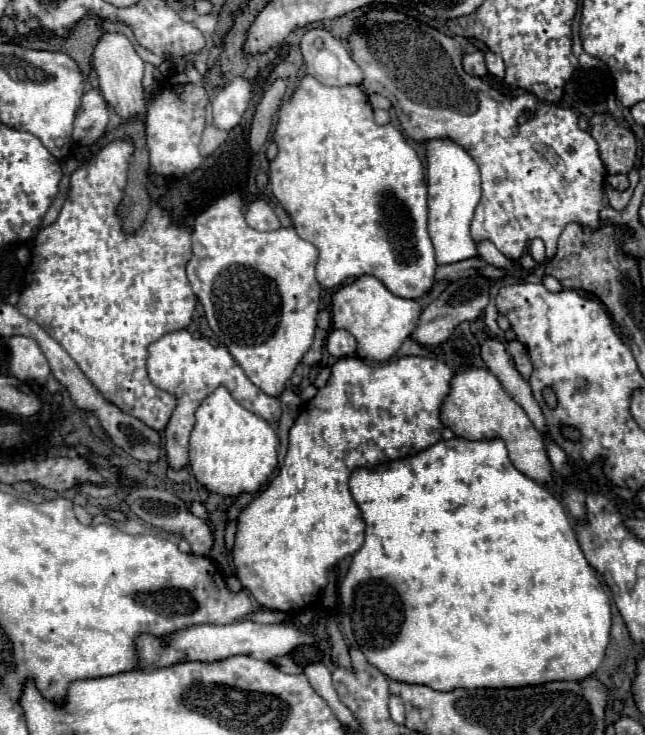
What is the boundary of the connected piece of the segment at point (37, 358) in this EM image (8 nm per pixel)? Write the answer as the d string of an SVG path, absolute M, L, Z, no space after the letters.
M12 336L8 346L12 350L10 374L16 378L34 378L38 384L46 384L50 366L36 340L26 336Z

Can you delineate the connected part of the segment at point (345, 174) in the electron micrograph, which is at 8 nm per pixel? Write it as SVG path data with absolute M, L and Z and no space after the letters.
M304 76L298 90L292 94L292 98L280 110L280 118L278 118L278 124L274 130L274 142L278 144L280 152L270 162L270 188L272 188L272 194L276 196L276 200L286 210L286 214L290 216L298 236L302 236L304 240L308 240L310 244L314 244L318 248L320 254L318 254L318 264L316 264L316 278L322 288L334 288L348 278L358 278L358 276L370 274L370 276L382 280L382 284L392 294L402 296L402 298L420 298L422 294L432 290L434 270L438 264L434 260L434 248L432 248L432 242L430 242L430 236L426 230L428 206L426 206L426 184L424 184L422 162L420 162L418 154L414 152L414 148L404 140L402 132L398 132L392 124L380 126L374 122L368 96L360 88L354 88L354 86L330 88L330 86L324 86L322 82L314 80L312 76Z

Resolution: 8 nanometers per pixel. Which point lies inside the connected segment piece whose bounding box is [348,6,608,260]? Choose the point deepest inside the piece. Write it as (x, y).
(537, 177)

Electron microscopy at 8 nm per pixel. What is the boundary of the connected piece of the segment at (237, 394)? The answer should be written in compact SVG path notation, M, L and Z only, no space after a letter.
M178 330L162 336L160 340L148 346L146 360L148 376L152 384L164 392L170 392L178 404L172 412L172 418L164 430L168 464L172 468L184 468L188 464L188 438L194 428L194 412L200 402L210 396L218 386L226 386L238 404L266 420L268 424L276 424L280 420L280 400L276 396L264 394L258 386L250 382L226 346L212 346L206 338L194 338L188 330Z

